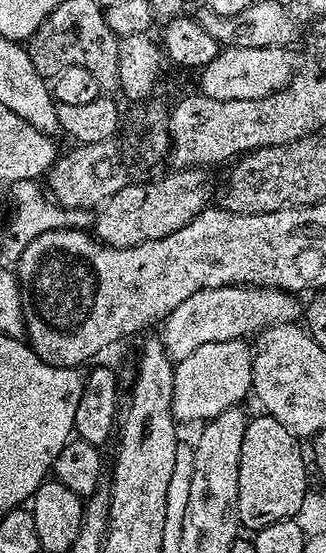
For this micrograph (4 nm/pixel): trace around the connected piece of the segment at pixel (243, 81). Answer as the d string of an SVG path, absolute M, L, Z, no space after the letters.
M284 46L260 47L259 49L239 49L226 47L215 57L215 61L200 68L200 94L219 101L243 101L262 99L285 86L295 74L295 59L285 52Z

